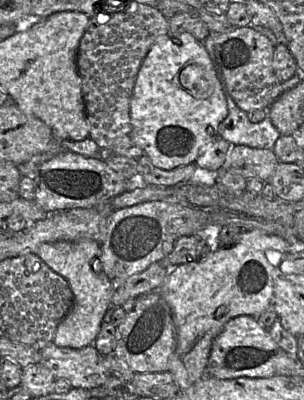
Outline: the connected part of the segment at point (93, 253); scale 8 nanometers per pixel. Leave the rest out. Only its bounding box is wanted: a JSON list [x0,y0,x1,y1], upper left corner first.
[34,239,113,348]

